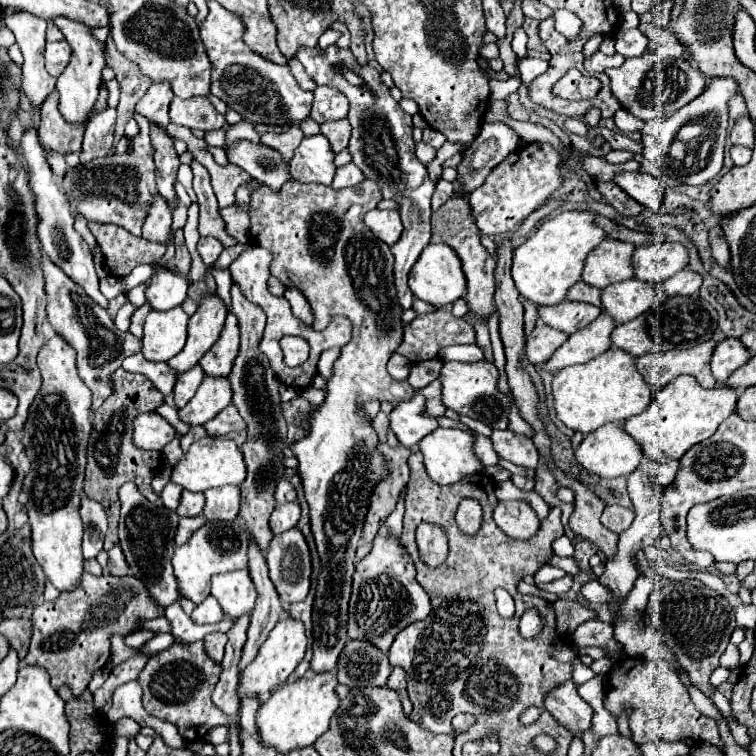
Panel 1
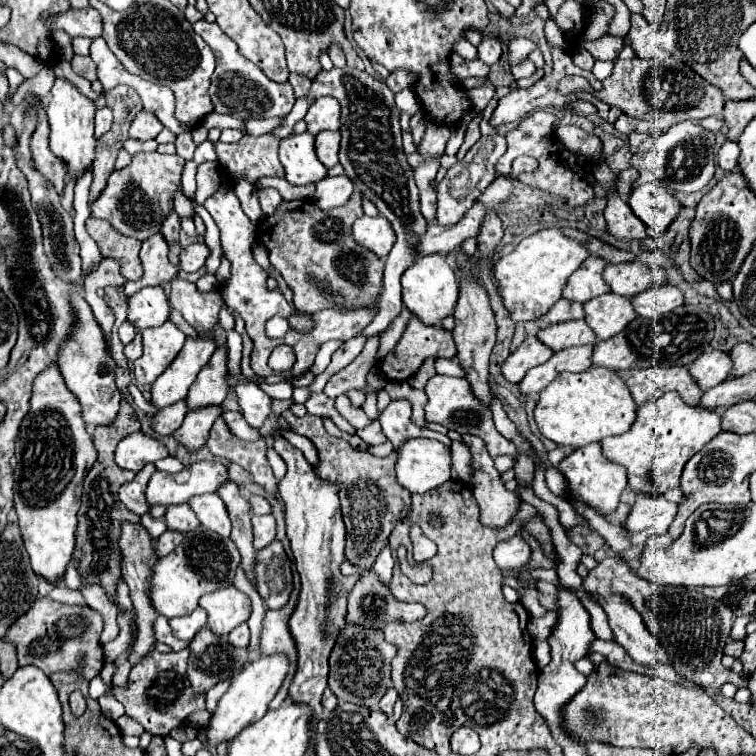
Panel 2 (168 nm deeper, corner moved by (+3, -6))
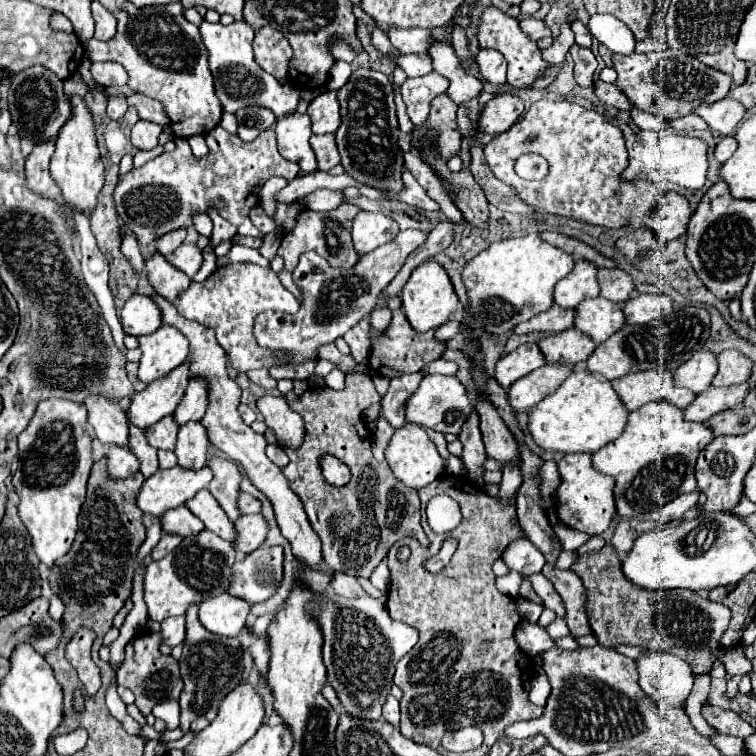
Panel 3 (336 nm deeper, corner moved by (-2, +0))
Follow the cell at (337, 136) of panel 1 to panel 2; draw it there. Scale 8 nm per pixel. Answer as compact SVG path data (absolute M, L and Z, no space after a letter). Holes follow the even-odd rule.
M323 131L315 137L315 153L327 169L331 169L339 163L339 159L337 159L339 141L341 141L341 135L333 133L333 131Z

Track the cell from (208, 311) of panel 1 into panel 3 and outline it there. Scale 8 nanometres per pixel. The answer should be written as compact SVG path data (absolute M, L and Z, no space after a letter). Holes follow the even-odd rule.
M190 357L174 371L170 371L170 375L164 375L162 379L150 383L144 391L134 393L132 403L128 407L130 423L146 429L160 421L162 417L172 415L178 403L182 401L188 381L190 381Z

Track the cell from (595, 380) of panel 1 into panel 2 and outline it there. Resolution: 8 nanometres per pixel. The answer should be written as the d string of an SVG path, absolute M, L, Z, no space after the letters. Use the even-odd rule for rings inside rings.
M591 367L583 373L561 373L553 385L541 391L535 407L535 423L543 437L557 445L571 445L575 449L601 441L611 435L629 431L635 421L637 405L621 377L611 369Z

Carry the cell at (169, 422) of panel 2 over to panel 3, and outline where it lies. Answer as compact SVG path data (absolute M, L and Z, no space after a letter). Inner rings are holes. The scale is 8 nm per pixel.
M166 415L164 419L160 419L158 423L154 423L152 427L146 429L146 439L152 447L156 449L168 449L174 451L176 447L176 435L178 435L178 423L174 421L172 415Z

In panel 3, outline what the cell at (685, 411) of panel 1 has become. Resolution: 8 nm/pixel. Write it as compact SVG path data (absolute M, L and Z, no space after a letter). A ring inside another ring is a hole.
M662 399L632 411L624 433L598 449L592 463L598 471L616 479L616 511L622 517L632 517L660 507L682 493L696 491L696 457L712 439L712 429L706 423L686 421L682 409Z

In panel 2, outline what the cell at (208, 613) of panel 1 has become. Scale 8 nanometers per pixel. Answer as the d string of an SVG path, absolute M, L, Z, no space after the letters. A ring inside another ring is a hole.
M197 607L191 615L187 617L175 617L169 621L171 629L173 629L173 635L181 641L191 641L195 637L195 633L207 623L207 613Z

